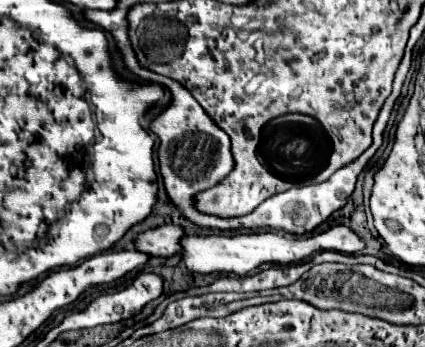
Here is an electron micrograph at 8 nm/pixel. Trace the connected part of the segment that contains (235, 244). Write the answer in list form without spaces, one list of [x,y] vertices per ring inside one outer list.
[[[334,225],[326,229],[320,235],[310,235],[310,237],[292,237],[284,235],[278,231],[262,231],[262,233],[244,233],[244,235],[206,235],[206,237],[184,237],[182,245],[182,255],[184,263],[188,269],[198,271],[198,273],[212,273],[212,271],[226,271],[226,273],[236,273],[236,275],[248,275],[254,269],[262,265],[290,265],[290,263],[300,263],[308,259],[312,253],[322,251],[322,249],[332,249],[340,253],[358,253],[364,249],[364,241],[348,227],[344,225]]]

